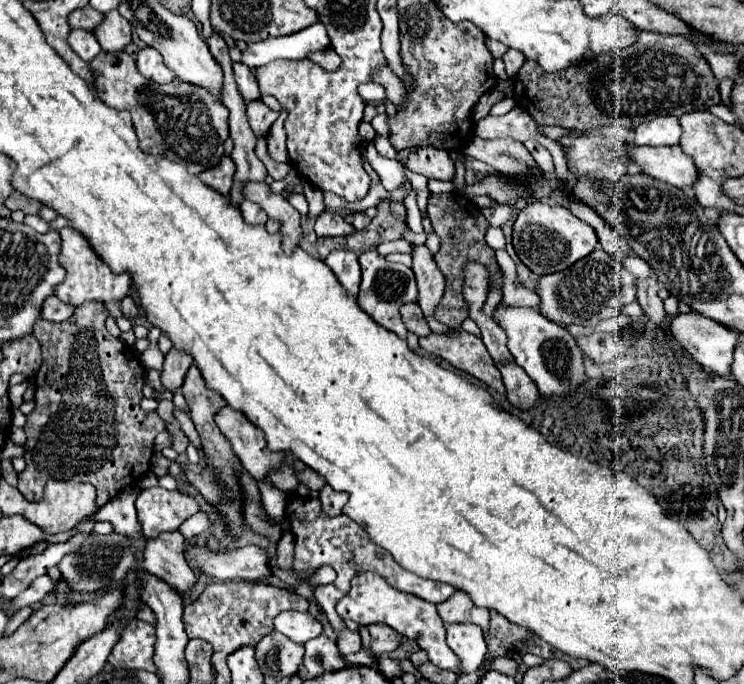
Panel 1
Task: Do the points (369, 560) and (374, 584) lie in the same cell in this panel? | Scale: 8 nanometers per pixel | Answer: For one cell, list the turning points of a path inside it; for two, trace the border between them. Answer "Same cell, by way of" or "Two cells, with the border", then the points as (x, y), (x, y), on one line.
Two cells, with the border (339, 602), (350, 591), (351, 579), (357, 573), (362, 572), (378, 573), (389, 582), (389, 585), (396, 587), (403, 593), (413, 595)

